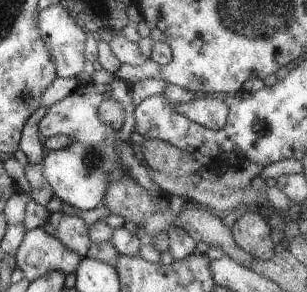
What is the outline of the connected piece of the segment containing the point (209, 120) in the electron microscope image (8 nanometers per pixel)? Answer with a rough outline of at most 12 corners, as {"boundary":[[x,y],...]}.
{"boundary":[[212,97],[176,104],[179,114],[211,130],[222,128],[229,105]]}

